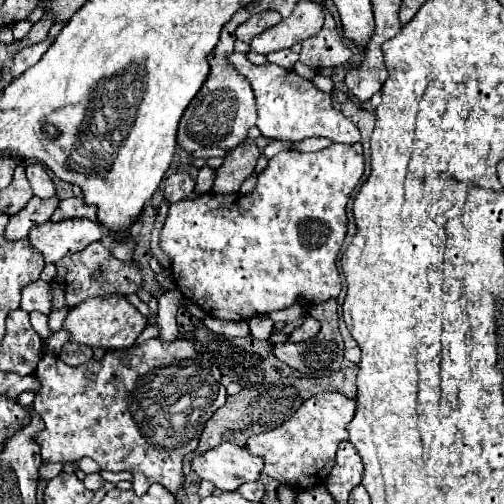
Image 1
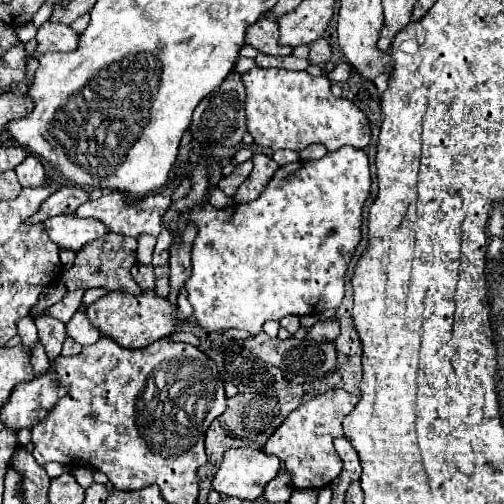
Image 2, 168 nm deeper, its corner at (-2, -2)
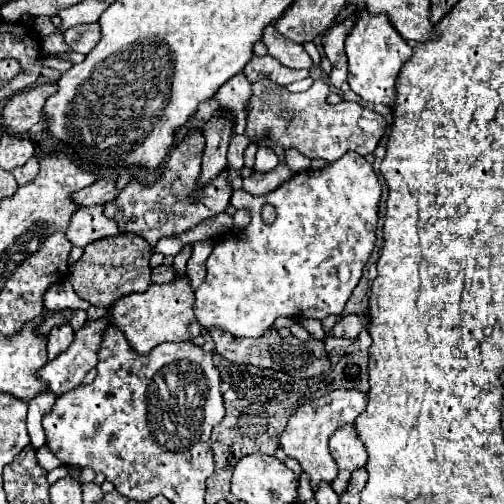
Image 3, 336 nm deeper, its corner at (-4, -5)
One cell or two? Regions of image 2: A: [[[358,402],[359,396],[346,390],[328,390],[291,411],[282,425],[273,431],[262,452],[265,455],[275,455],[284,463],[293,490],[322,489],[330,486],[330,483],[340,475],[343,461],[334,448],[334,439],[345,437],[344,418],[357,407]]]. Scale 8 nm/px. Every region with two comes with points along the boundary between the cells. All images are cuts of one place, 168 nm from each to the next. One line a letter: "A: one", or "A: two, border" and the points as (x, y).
A: one

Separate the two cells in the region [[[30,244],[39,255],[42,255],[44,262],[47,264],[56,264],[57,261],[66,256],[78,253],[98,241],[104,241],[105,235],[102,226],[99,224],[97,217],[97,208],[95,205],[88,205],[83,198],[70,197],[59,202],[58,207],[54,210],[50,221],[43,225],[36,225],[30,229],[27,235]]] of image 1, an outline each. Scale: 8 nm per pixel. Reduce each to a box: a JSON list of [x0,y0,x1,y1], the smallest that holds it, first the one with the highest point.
[[50,196,99,223],[27,218,104,264]]

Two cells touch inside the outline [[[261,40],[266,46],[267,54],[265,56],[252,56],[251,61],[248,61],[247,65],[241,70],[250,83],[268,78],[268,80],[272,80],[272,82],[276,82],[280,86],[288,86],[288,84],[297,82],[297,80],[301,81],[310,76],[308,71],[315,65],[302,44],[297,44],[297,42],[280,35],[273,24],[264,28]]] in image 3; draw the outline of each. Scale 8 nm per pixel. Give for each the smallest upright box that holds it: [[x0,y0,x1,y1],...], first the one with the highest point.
[[261,24,315,71],[241,53,310,86]]

